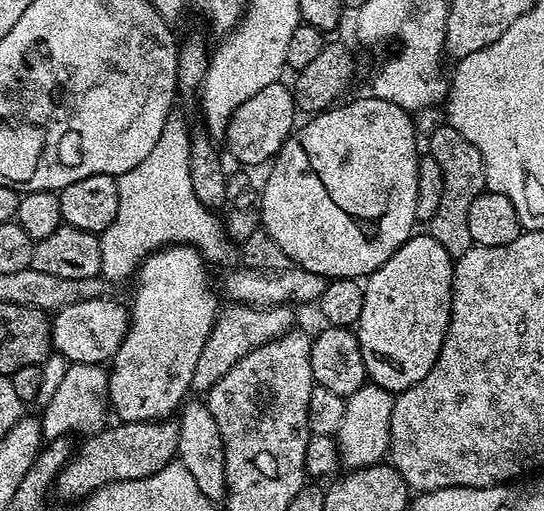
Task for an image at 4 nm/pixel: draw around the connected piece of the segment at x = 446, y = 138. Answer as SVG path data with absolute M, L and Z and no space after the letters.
M448 124L441 125L430 134L428 154L436 160L436 164L440 164L440 172L444 176L444 196L440 196L440 208L436 208L436 216L430 218L428 232L443 246L444 252L456 260L474 245L472 232L468 232L468 208L472 208L472 200L483 193L486 173L484 160L476 144L468 144L468 140L464 140L456 128Z

